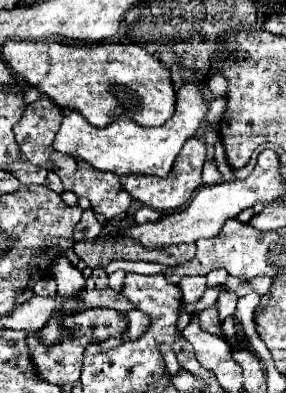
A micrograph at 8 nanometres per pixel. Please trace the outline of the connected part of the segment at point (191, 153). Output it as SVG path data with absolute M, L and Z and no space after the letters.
M190 138L184 148L180 150L174 168L170 172L168 178L152 178L152 176L136 176L130 174L128 178L120 178L122 188L136 200L144 202L146 206L158 210L158 212L168 212L168 210L176 210L180 206L184 206L192 194L196 192L196 188L202 186L202 164L206 160L206 146L202 140L198 138Z

